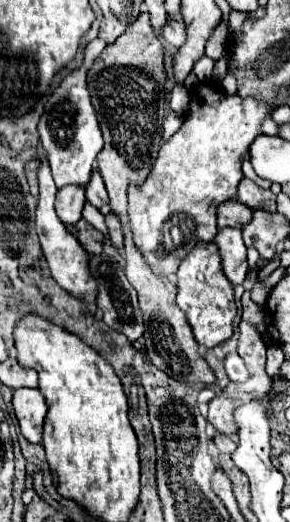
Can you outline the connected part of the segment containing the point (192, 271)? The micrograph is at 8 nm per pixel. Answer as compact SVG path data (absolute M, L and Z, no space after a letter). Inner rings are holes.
M198 242L196 248L182 260L176 272L177 289L176 304L186 314L186 320L194 332L194 338L200 346L214 348L226 342L232 336L232 320L236 316L234 290L228 278L222 272L218 248L214 242Z

